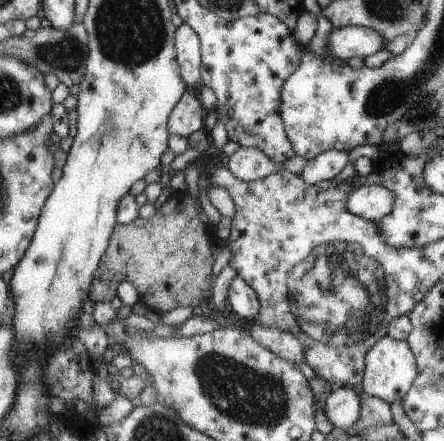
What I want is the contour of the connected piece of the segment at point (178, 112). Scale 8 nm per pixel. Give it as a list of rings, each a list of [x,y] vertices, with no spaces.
[[[187,89],[170,112],[167,123],[169,133],[188,137],[205,127],[202,121],[202,105],[198,92]]]

